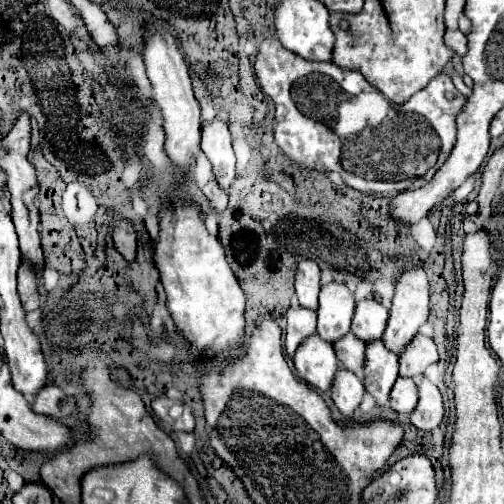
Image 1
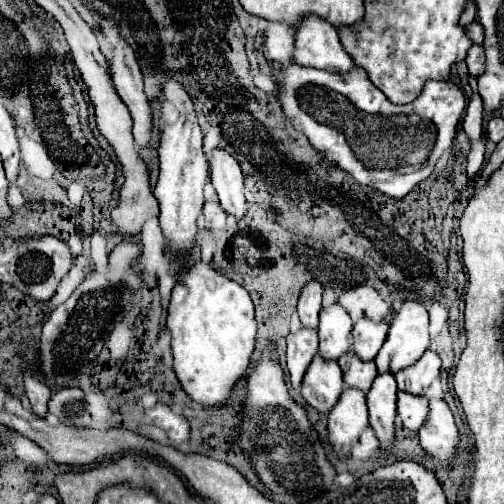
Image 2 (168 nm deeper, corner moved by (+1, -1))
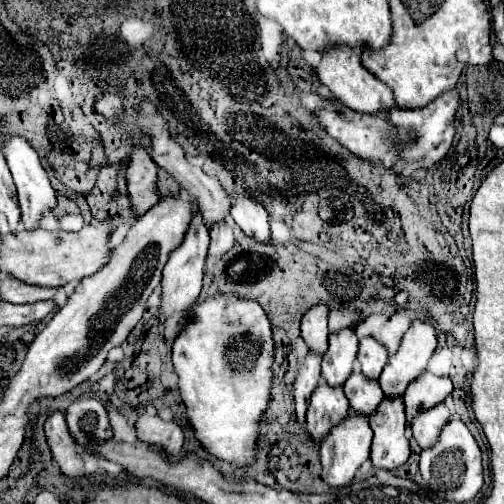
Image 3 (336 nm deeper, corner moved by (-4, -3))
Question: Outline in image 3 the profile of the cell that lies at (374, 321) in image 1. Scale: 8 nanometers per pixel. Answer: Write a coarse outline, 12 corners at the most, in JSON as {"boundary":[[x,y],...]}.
{"boundary":[[374,336],[360,340],[358,362],[368,378],[378,378],[388,350]]}

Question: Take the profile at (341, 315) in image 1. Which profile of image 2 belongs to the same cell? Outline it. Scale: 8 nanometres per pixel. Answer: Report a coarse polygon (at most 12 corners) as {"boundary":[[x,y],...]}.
{"boundary":[[339,304],[319,316],[319,356],[351,350],[351,318]]}

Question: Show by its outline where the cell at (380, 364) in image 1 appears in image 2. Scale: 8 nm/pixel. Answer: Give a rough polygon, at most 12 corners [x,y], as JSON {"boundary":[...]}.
{"boundary":[[379,374],[367,392],[381,452],[395,444],[397,384]]}

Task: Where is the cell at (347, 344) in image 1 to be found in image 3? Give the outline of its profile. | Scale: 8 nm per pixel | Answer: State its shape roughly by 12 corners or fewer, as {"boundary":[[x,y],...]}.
{"boundary":[[358,368],[344,382],[350,408],[372,414],[384,398],[380,384]]}

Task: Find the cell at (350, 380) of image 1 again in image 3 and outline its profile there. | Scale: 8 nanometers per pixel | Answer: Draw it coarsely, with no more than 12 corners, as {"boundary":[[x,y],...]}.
{"boundary":[[350,412],[322,440],[322,480],[350,484],[370,456],[368,416]]}

